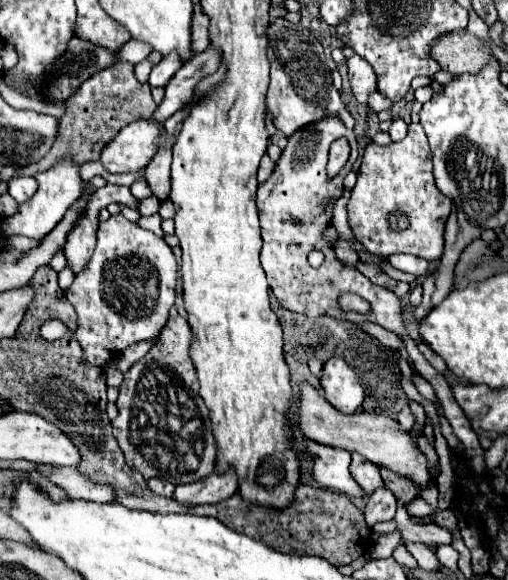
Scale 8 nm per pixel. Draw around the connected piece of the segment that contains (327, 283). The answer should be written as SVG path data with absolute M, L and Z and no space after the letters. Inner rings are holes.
M337 114L325 116L325 118L321 118L321 122L313 122L305 128L297 130L297 134L289 136L289 144L283 150L279 162L275 164L273 176L267 182L259 184L259 190L257 190L257 208L259 208L261 236L263 236L261 266L267 274L269 286L271 286L273 294L277 296L279 304L283 308L291 310L291 312L305 314L307 318L317 318L317 316L325 314L325 316L331 316L331 318L337 318L337 320L349 320L349 322L371 320L371 322L381 324L383 328L395 332L403 340L405 350L407 350L409 358L413 360L415 368L419 370L419 374L435 388L437 398L441 398L445 418L449 420L455 436L463 442L465 458L467 458L471 470L475 474L483 474L483 472L487 472L487 468L485 468L485 462L483 462L483 448L479 444L479 438L473 432L465 412L461 410L461 406L453 398L453 392L451 392L449 384L445 382L445 378L425 360L425 356L419 352L413 338L407 334L403 318L401 318L401 314L403 314L401 298L395 292L391 292L383 286L381 288L375 286L363 274L359 274L355 268L343 266L335 258L333 246L323 240L323 230L331 222L333 204L335 204L337 198L341 198L341 192L343 192L343 178L352 171L353 162L357 160L358 154L356 135L353 130L345 127L345 124L341 122L341 118L337 118ZM345 137L349 142L349 146L351 146L351 156L349 156L347 164L341 168L341 172L335 178L329 178L327 176L329 146L337 138ZM311 250L321 250L325 254L325 262L319 270L309 268L307 254ZM343 292L355 292L361 298L365 298L371 304L371 312L369 314L359 314L359 312L341 310L339 308L339 296Z

